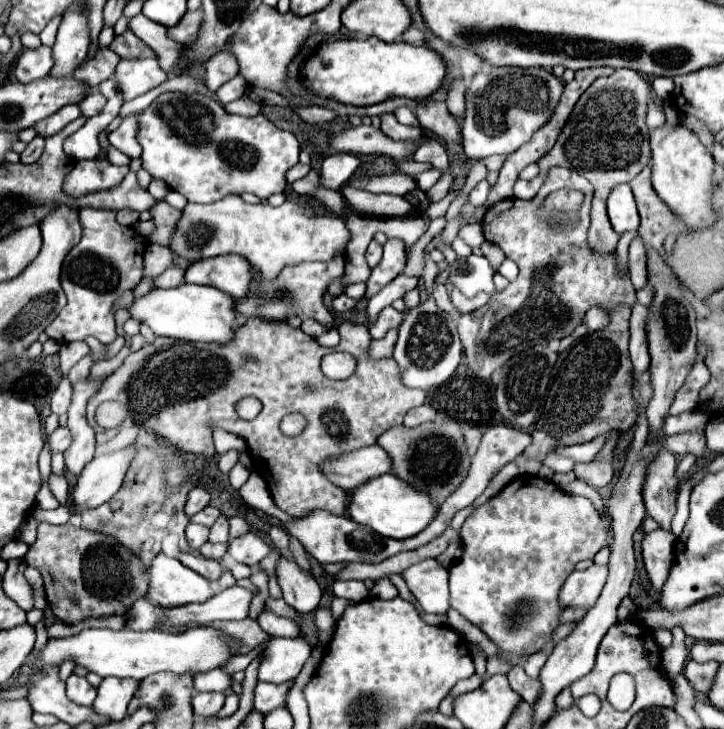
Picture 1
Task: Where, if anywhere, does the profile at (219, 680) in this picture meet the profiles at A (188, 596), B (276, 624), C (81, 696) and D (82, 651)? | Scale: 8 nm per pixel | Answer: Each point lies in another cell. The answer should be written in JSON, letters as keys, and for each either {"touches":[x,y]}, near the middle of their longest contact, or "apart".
{"A":"apart","B":"apart","C":"apart","D":{"touches":[206,670]}}

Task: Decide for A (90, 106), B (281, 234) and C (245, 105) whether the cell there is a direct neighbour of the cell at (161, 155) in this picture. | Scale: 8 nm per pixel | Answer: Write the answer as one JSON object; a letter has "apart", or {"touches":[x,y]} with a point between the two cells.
{"A":"apart","B":{"touches":[214,201]},"C":{"touches":[239,114]}}

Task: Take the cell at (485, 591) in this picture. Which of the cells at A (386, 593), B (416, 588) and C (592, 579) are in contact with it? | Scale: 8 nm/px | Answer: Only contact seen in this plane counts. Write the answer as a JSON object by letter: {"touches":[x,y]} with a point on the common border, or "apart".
{"A":"apart","B":{"touches":[448,587]},"C":{"touches":[559,590]}}

